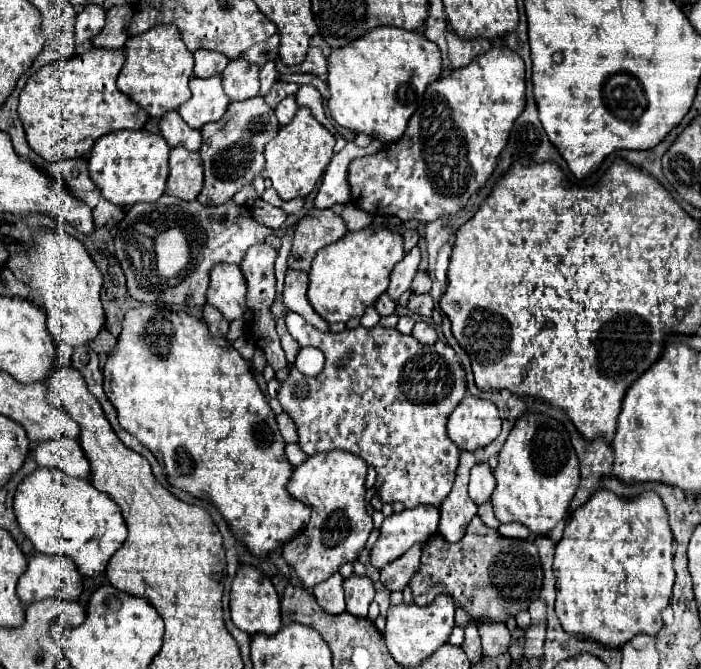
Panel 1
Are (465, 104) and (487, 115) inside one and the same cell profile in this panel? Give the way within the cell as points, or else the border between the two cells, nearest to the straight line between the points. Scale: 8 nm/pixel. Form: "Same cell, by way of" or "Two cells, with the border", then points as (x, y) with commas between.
Same cell, by way of (471, 114)

